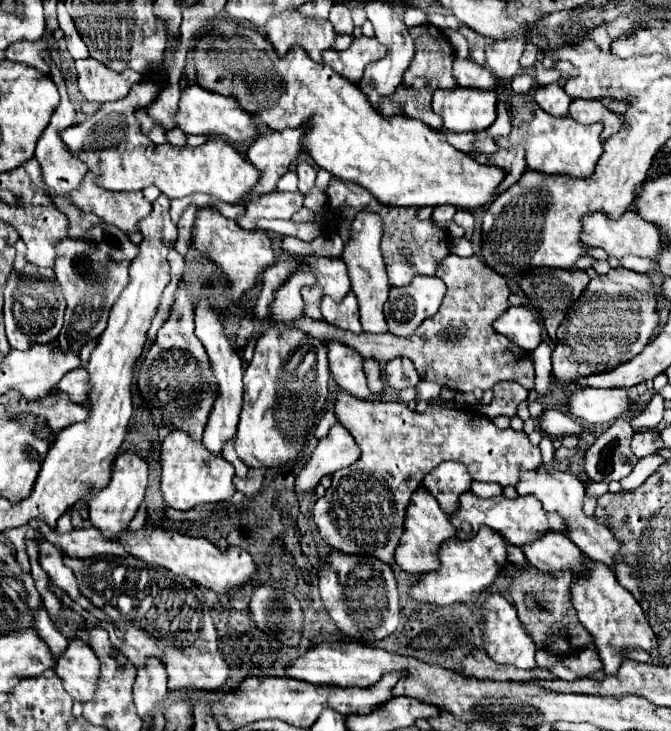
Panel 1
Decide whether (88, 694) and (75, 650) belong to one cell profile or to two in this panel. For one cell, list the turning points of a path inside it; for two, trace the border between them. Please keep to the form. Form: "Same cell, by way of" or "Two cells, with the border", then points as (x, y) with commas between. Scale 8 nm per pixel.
Same cell, by way of (76, 681)

